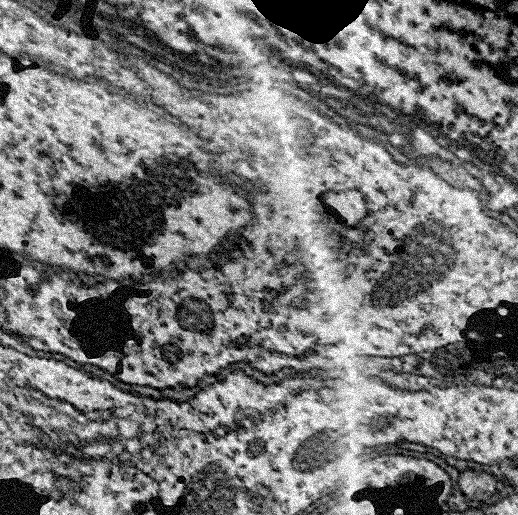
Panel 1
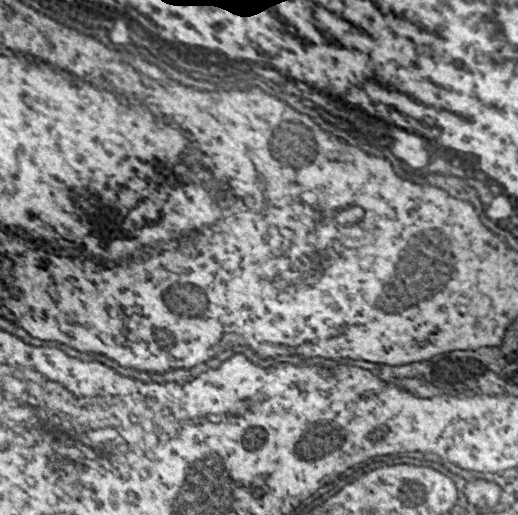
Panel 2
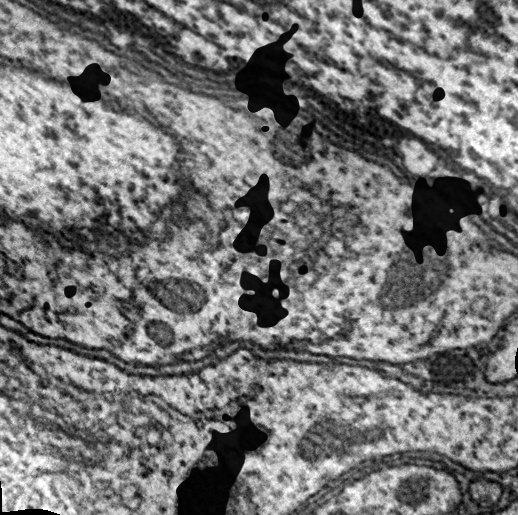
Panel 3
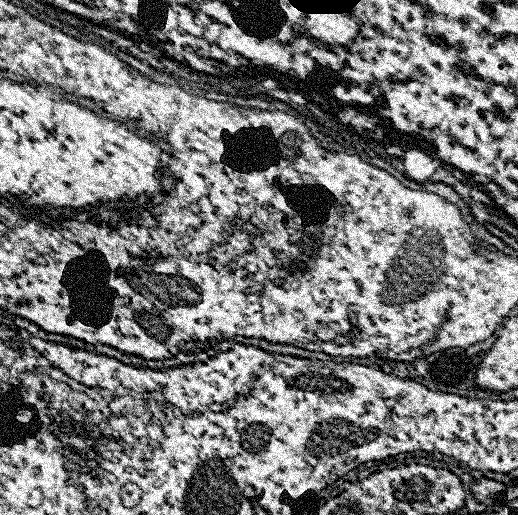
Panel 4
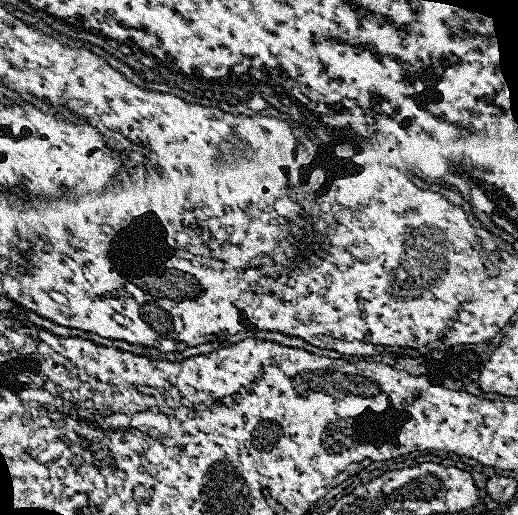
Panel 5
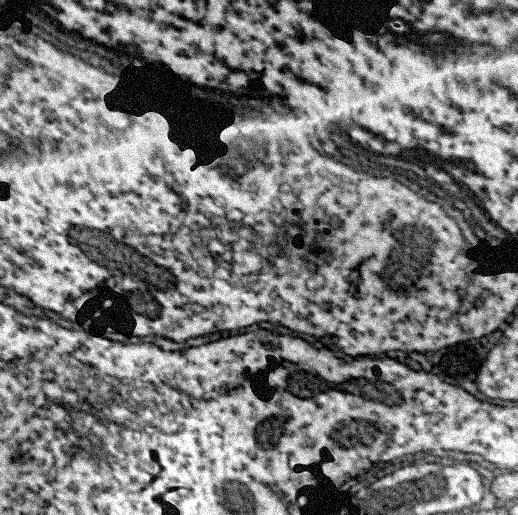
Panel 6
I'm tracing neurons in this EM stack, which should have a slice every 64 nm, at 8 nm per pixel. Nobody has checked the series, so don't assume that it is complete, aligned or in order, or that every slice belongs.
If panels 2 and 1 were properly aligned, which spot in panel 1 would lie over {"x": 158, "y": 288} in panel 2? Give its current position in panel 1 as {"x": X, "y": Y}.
{"x": 161, "y": 297}

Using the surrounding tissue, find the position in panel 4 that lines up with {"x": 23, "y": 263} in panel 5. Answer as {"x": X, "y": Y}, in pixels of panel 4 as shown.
{"x": 14, "y": 264}

